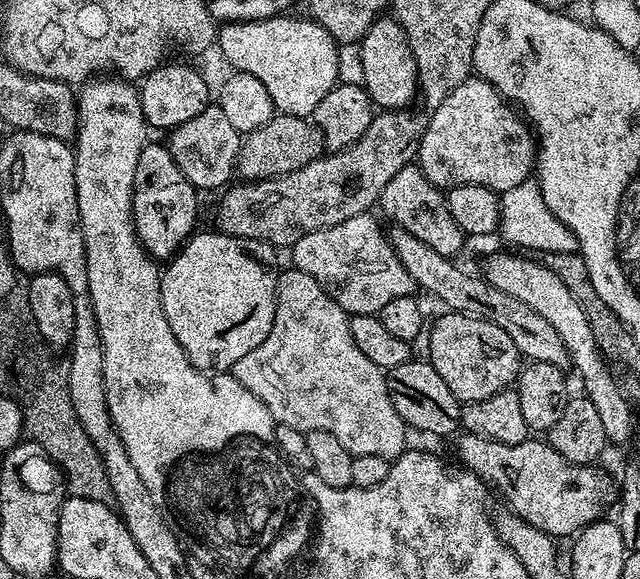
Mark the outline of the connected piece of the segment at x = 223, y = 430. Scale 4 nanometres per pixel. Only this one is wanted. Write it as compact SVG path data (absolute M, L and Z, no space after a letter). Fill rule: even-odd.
M120 77L94 78L86 82L77 95L77 118L73 156L75 189L87 257L89 300L97 318L103 345L107 409L127 449L127 457L131 457L131 465L135 465L135 473L139 473L143 481L150 484L153 495L158 495L161 466L169 463L173 455L181 455L181 452L190 449L217 447L217 443L225 443L229 435L237 435L241 430L249 428L267 433L274 421L267 405L263 405L263 401L259 401L259 397L255 397L234 375L206 373L195 367L179 345L175 333L171 333L171 325L167 325L161 300L158 260L141 246L133 227L135 165L139 165L139 153L147 142L147 124L138 88Z

